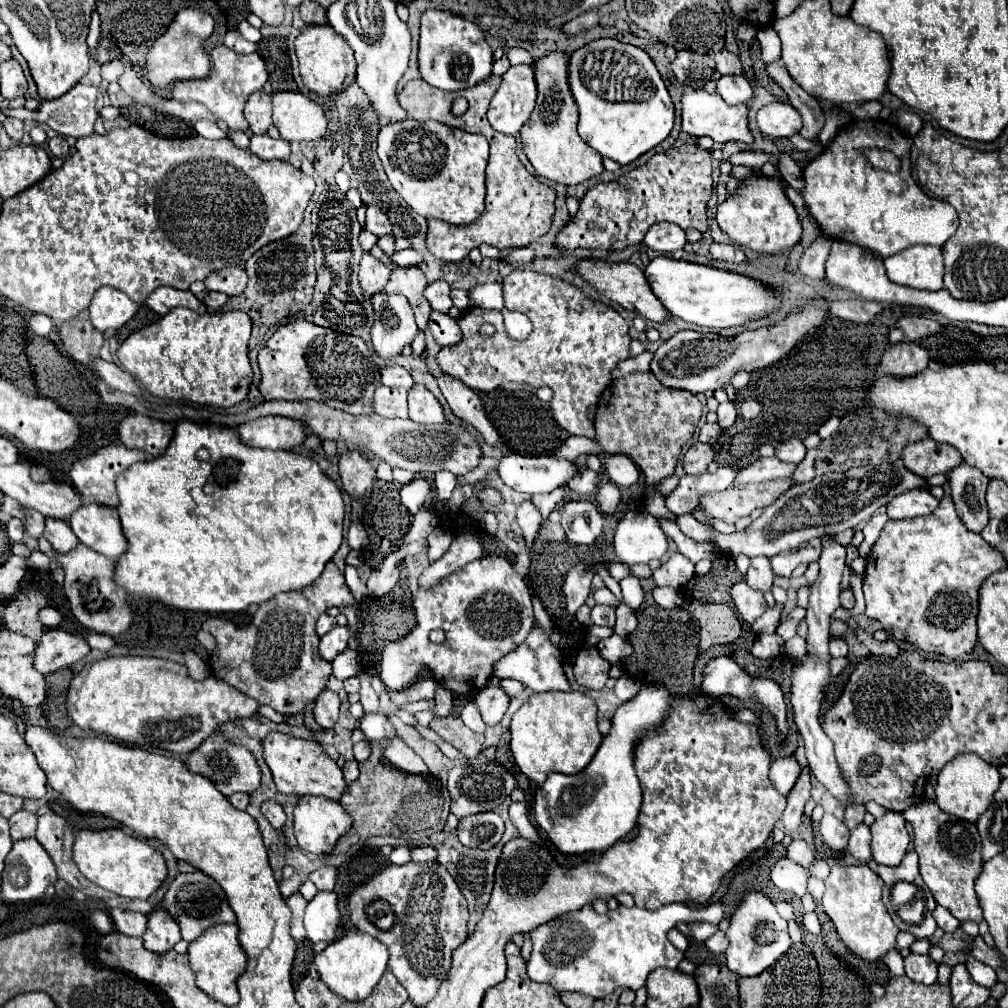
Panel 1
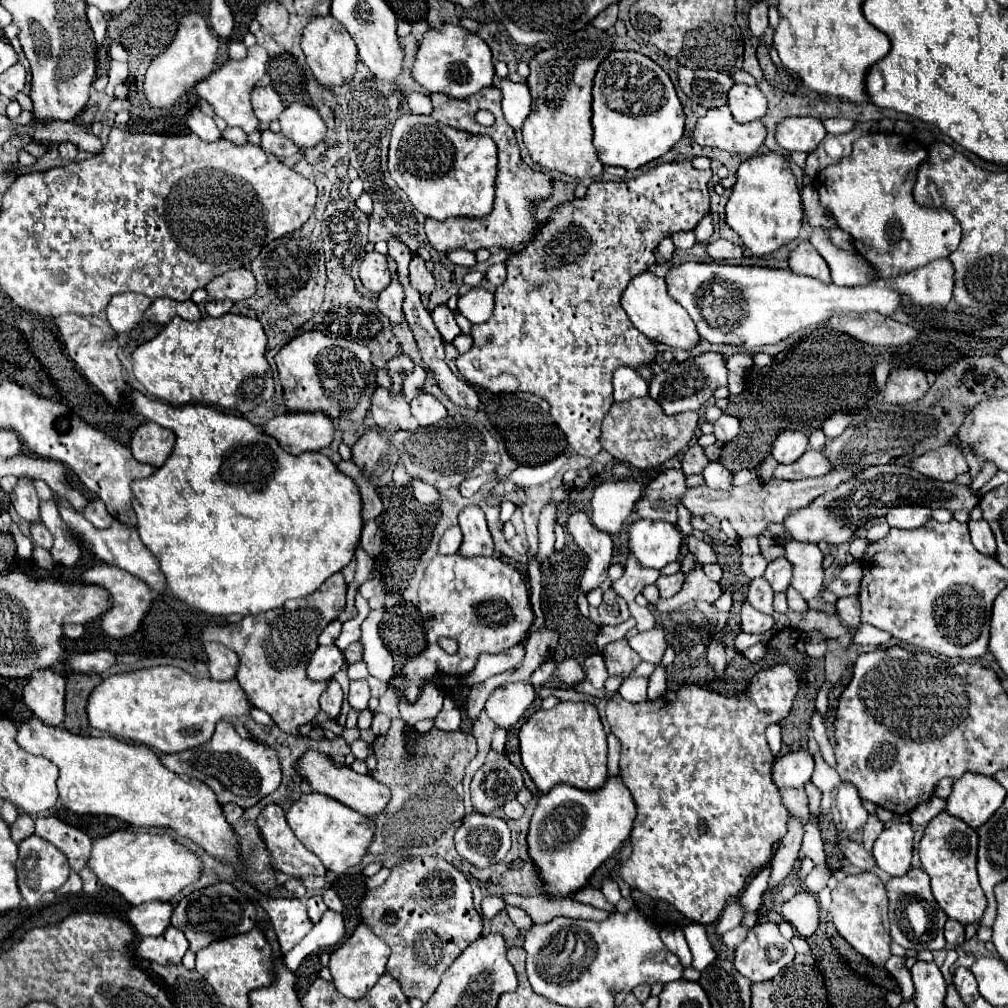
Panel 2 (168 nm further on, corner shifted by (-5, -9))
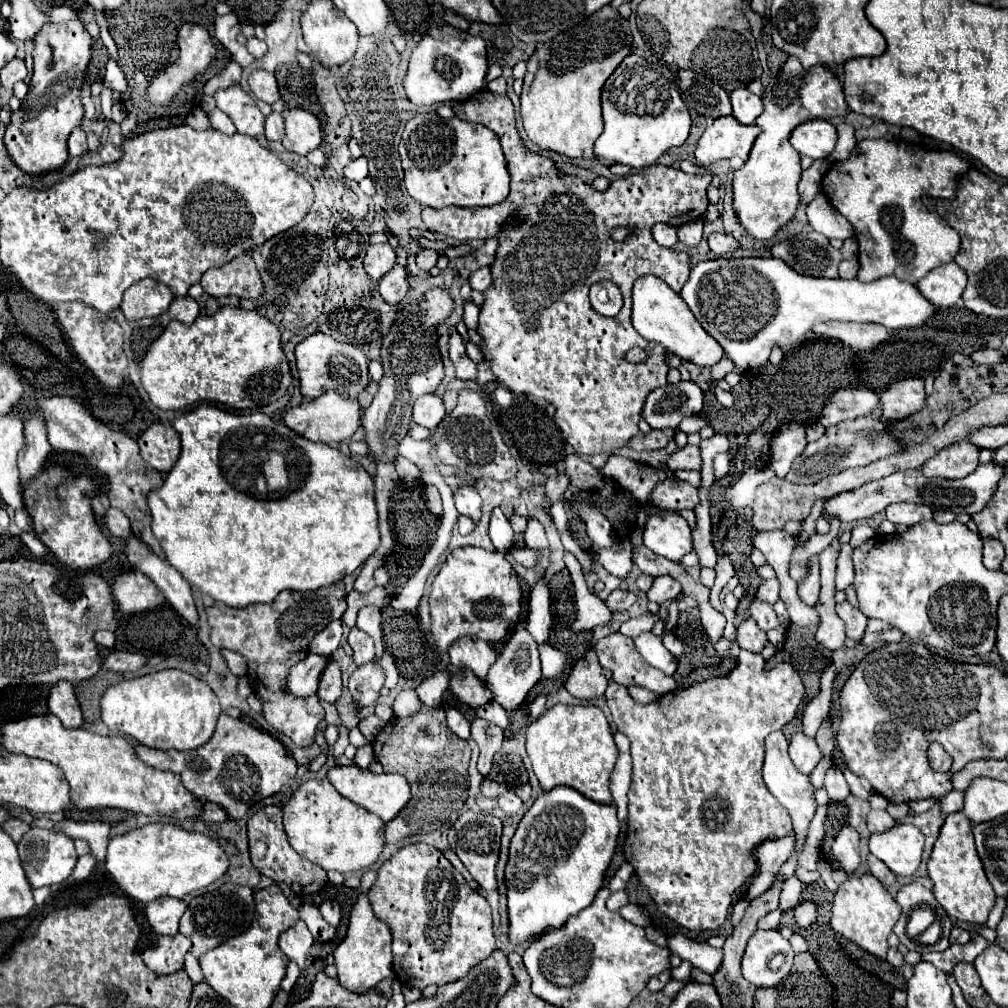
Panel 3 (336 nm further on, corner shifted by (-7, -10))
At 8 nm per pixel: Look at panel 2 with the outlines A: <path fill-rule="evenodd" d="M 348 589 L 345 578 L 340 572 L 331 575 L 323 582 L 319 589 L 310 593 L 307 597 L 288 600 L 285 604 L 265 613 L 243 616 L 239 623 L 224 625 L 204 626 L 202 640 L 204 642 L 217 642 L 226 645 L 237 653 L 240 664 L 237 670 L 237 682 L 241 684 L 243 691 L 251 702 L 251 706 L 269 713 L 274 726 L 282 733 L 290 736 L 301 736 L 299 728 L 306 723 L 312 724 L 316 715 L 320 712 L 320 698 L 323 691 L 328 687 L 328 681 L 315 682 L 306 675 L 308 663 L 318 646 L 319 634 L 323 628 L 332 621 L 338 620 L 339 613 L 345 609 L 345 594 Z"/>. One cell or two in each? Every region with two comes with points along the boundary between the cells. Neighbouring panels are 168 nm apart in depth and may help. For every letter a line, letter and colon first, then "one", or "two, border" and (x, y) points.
A: one

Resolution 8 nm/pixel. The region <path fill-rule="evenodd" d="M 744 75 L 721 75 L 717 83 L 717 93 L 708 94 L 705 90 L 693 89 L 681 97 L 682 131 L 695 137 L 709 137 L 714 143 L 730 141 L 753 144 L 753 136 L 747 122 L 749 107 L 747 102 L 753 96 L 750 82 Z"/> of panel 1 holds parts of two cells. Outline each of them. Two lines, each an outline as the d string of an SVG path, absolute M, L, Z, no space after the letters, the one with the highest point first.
M721 75L717 83L717 93L726 104L747 103L753 96L750 82L744 75Z
M693 89L681 97L682 131L695 137L709 137L714 143L725 144L730 141L753 144L753 136L747 122L749 107L746 103L726 104L720 94L708 94L705 90Z

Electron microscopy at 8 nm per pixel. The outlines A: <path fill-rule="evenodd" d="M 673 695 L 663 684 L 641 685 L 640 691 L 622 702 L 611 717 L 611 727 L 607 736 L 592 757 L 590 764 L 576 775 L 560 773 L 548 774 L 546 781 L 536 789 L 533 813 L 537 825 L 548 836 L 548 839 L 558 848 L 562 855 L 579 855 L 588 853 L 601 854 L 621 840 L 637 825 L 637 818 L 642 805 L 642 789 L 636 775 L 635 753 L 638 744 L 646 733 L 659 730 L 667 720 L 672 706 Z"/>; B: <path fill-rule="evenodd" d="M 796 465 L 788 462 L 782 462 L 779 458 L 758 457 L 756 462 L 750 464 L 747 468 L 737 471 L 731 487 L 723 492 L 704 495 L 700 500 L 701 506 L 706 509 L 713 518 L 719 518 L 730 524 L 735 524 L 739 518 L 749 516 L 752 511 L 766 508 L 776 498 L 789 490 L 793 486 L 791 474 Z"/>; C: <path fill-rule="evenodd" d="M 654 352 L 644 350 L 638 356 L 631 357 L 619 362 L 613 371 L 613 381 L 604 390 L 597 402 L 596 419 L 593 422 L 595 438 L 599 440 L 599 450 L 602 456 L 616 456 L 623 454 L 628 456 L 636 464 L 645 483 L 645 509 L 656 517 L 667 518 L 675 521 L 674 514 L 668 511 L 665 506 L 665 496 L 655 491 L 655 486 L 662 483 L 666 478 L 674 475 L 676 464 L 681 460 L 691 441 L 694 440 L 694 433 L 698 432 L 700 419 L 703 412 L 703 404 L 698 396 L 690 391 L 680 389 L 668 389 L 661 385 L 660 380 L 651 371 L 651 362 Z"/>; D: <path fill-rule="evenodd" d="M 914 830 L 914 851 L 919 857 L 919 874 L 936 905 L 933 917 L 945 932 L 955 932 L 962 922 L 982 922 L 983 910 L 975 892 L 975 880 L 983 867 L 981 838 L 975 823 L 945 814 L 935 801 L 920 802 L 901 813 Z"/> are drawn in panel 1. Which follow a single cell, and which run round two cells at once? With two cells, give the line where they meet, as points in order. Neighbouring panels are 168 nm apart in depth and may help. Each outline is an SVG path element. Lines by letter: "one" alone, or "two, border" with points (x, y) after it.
A: one
B: two, border (790, 477), (772, 478), (731, 487)
C: two, border (650, 370), (630, 371), (626, 375), (613, 379)
D: two, border (938, 905), (945, 907), (961, 922)

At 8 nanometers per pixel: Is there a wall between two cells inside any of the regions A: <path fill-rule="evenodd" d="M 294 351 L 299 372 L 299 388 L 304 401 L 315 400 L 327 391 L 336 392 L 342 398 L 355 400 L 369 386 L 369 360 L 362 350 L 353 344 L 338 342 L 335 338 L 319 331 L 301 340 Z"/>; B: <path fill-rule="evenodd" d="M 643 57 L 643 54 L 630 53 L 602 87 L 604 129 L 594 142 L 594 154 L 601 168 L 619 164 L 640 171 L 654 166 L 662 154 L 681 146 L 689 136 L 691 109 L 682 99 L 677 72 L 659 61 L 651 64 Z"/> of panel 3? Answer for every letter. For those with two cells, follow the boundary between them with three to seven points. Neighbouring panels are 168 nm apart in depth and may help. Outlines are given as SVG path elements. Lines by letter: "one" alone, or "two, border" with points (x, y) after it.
A: one
B: one

